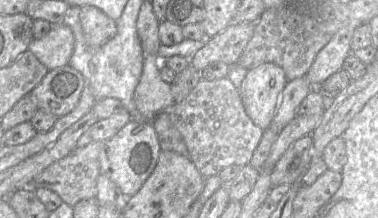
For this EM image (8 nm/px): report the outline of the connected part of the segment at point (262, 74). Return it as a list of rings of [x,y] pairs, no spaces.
[[[274,63],[248,70],[239,92],[247,115],[260,128],[271,125],[287,81],[284,70]]]

